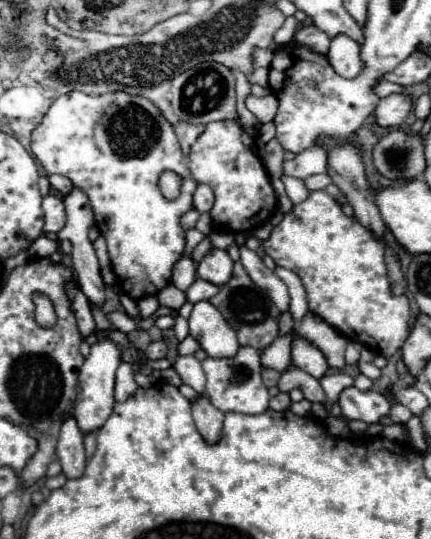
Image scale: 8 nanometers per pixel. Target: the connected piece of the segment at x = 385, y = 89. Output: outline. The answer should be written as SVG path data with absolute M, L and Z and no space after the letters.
M379 80L377 86L375 86L375 92L377 92L377 96L381 96L381 98L385 98L385 96L389 96L389 94L393 94L393 92L403 92L403 90L405 90L403 86L397 86L397 84L387 82L387 80Z

